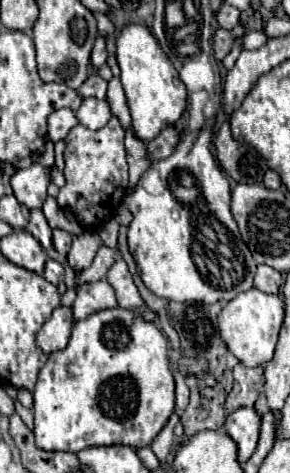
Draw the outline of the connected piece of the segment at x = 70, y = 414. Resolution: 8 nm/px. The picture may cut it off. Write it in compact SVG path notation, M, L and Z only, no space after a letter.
M104 309L98 313L92 313L90 317L78 321L72 329L72 337L66 345L64 351L52 353L46 361L46 365L42 367L40 375L34 387L34 437L36 437L36 447L42 451L70 451L70 453L78 453L86 447L106 447L106 445L128 445L134 449L142 449L146 445L152 443L152 439L158 435L158 431L164 427L164 423L168 421L170 413L174 411L174 379L168 367L168 341L166 337L160 333L160 329L154 323L146 323L138 317L136 311L130 309Z

